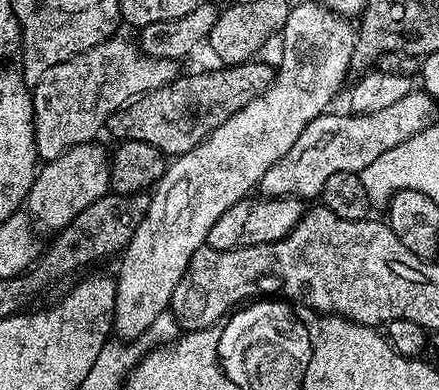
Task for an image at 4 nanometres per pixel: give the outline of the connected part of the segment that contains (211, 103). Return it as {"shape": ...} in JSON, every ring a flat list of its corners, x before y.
{"shape":[[259,62,237,63,219,69,223,71,203,71,200,75,176,77,173,82,114,111,107,118,106,130,111,131,115,141,145,141,145,145,153,145,168,157,189,153,189,149,205,141,219,125,229,121,229,117,245,109,245,105,271,86,277,77,276,68]]}

